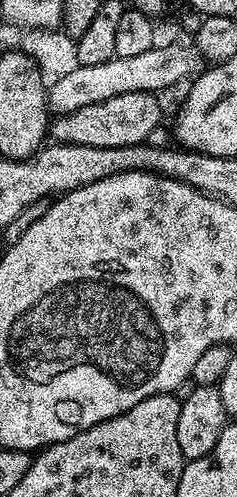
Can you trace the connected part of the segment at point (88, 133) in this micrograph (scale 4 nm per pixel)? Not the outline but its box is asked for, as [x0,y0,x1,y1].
[49,92,164,148]

